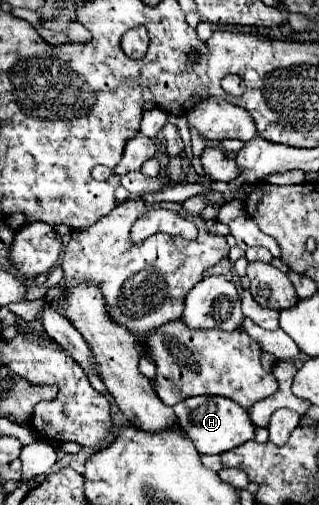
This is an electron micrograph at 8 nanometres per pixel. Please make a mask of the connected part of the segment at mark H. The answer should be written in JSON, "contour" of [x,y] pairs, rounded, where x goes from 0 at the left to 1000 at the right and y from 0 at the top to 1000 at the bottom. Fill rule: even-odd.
{"contour":[[[611,784],[567,792],[549,804],[549,820],[561,844],[592,859],[630,899],[699,899],[799,863],[799,844],[787,840],[774,812],[705,784]]]}

